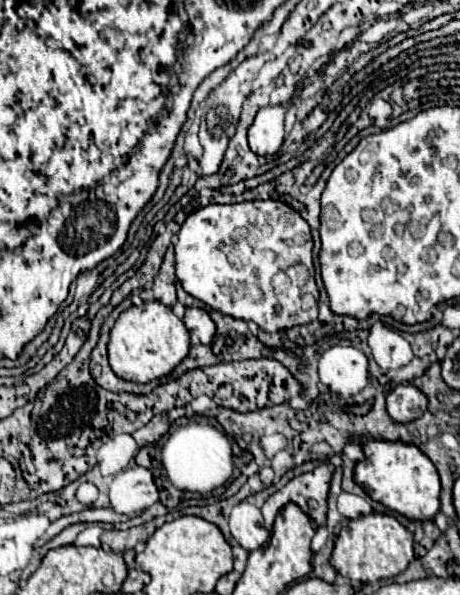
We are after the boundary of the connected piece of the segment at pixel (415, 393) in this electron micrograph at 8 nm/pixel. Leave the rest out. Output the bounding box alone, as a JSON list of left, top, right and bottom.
[387,382,427,422]

